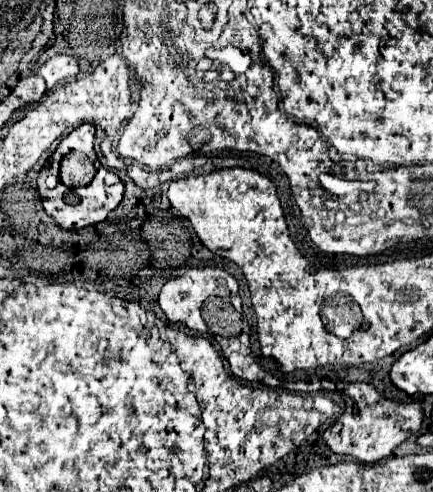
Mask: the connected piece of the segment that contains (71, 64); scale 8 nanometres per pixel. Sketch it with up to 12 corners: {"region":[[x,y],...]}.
{"region":[[49,57],[37,71],[47,89],[79,73],[77,59]]}

